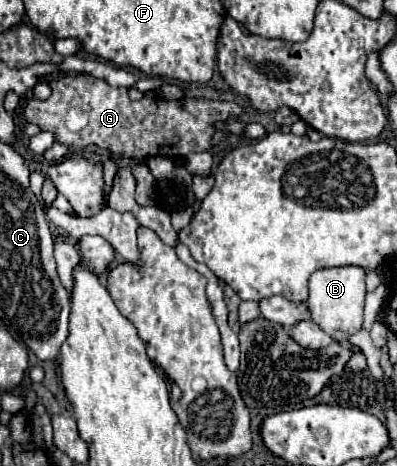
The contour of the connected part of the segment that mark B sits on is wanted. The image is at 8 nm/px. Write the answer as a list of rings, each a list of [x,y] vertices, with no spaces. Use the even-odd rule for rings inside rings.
[[[328,267],[318,269],[310,277],[310,297],[308,297],[308,311],[312,321],[320,325],[334,341],[342,343],[362,327],[364,315],[364,269],[362,267]]]

